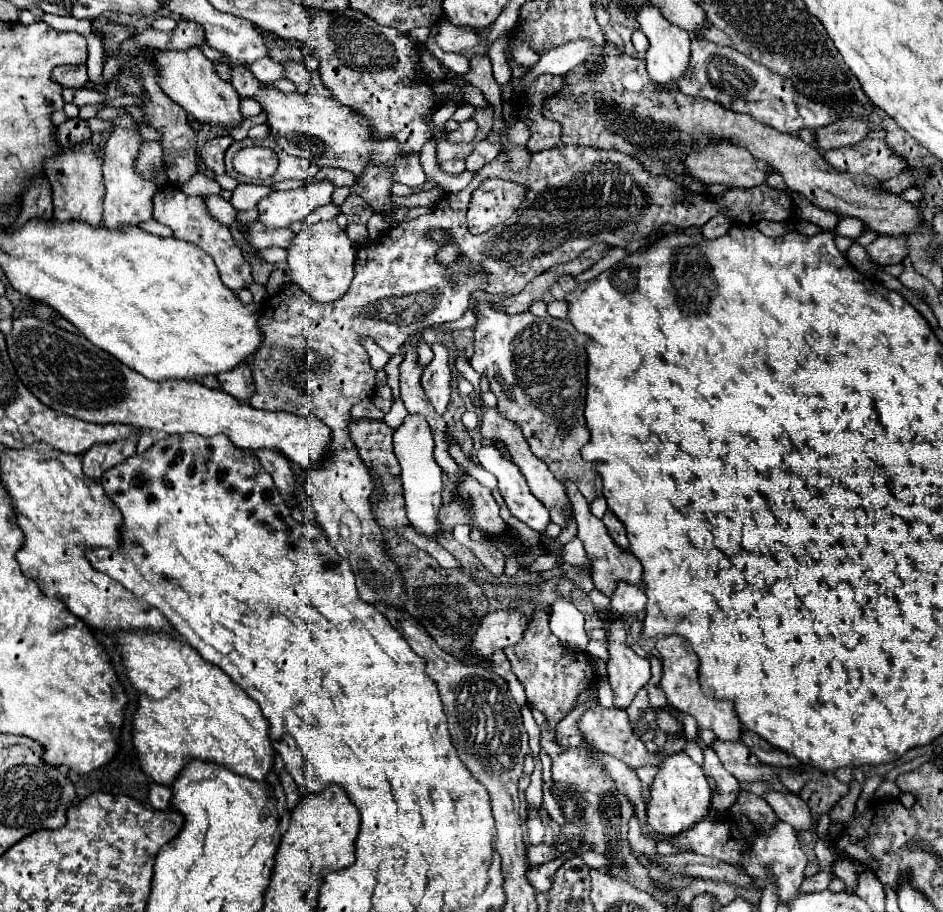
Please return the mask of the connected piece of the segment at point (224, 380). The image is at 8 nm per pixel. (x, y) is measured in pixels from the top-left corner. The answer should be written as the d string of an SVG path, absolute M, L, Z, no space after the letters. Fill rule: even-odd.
M245 362L239 368L233 368L231 372L221 372L217 376L217 380L221 382L221 388L235 396L237 400L247 402L249 396L253 394L253 378L251 378L251 364Z

